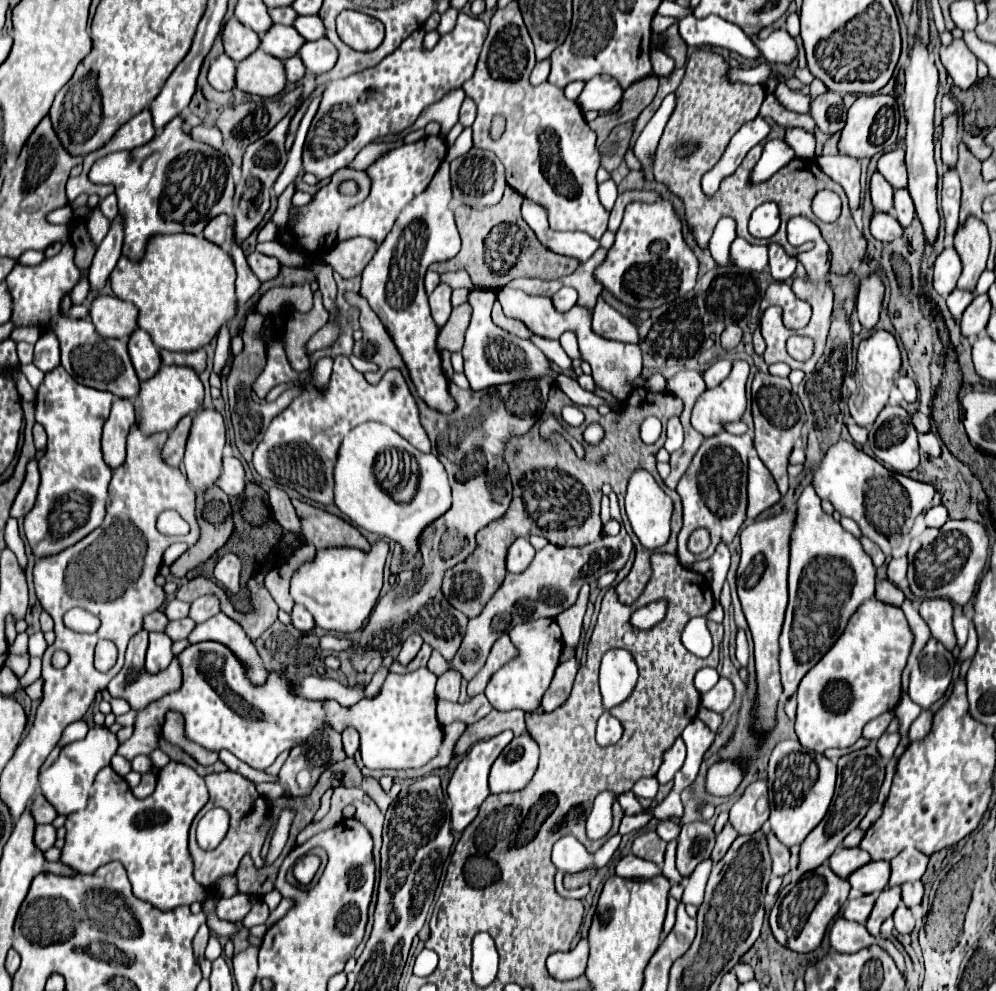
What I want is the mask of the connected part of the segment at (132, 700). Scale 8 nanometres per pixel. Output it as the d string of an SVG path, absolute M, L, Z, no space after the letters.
M140 630L128 642L124 668L108 684L110 696L126 700L132 710L142 710L150 702L180 688L180 680L144 680L146 672L142 670L146 648L148 648L148 632Z

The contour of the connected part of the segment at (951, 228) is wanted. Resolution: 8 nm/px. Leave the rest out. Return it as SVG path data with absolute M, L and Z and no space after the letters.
M948 170L944 174L940 208L942 208L942 216L946 224L946 236L954 238L958 230L958 208L960 208L960 180L958 180L956 170Z

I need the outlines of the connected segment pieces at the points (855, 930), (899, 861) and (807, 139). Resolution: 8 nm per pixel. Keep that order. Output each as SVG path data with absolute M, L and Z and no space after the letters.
M836 918L830 926L830 946L836 952L856 952L872 944L880 944L884 950L890 950L888 942L878 942L874 936L868 936L868 930L864 928L864 924Z
M906 848L890 862L890 882L888 884L904 884L910 880L920 880L926 872L928 856L918 852L916 848Z
M788 128L786 130L786 142L788 146L796 152L798 158L814 158L814 134L808 134L806 130L800 128Z

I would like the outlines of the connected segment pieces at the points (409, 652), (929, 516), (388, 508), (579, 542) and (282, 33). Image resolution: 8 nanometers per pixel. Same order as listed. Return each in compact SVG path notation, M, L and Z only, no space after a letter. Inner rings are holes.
M411 634L402 644L401 651L396 660L401 663L402 666L406 666L408 662L414 660L414 656L416 656L418 650L420 650L420 646L422 646L422 638L420 638L418 634Z
M940 504L940 506L932 506L926 514L924 514L924 522L928 528L940 528L944 522L948 520L948 512L946 508Z
M366 422L356 426L340 444L338 460L334 468L334 504L342 514L346 514L356 526L366 528L370 532L380 534L382 538L390 538L404 548L404 560L412 560L418 554L418 536L422 530L432 524L438 516L442 516L452 502L452 490L448 484L448 476L444 466L438 462L434 454L424 454L408 444L400 434L380 422ZM397 449L415 457L419 465L419 482L416 500L400 503L392 500L388 492L384 492L374 476L374 462L380 453Z
M634 388L632 396L624 400L622 408L600 416L596 408L580 406L586 420L584 424L572 428L576 440L584 440L584 428L592 422L600 424L604 430L604 438L600 444L584 444L586 458L580 460L572 448L552 448L550 442L540 442L538 430L530 430L514 444L506 444L506 464L512 478L512 502L508 506L508 512L500 518L488 524L488 528L482 528L482 532L476 534L476 550L460 564L456 564L452 570L446 572L442 580L442 594L450 604L466 614L468 618L474 618L482 612L484 604L492 598L492 594L500 588L506 576L506 552L508 546L524 536L538 534L548 538L554 546L584 546L588 542L594 542L598 534L602 532L600 522L600 498L602 498L602 484L610 484L612 490L618 494L618 498L624 498L626 494L626 482L630 478L630 472L636 468L646 468L674 502L674 516L672 516L672 536L678 536L678 530L682 526L682 504L676 490L670 490L664 486L662 478L656 468L656 452L664 446L666 432L662 432L660 440L646 446L640 436L638 428L646 416L658 416L662 424L666 424L672 416L680 416L684 404L674 394L656 394L646 388ZM514 448L520 448L514 452Z
M272 24L268 32L260 38L260 48L278 60L286 60L290 56L298 54L298 48L304 44L302 36L292 26L284 24Z

